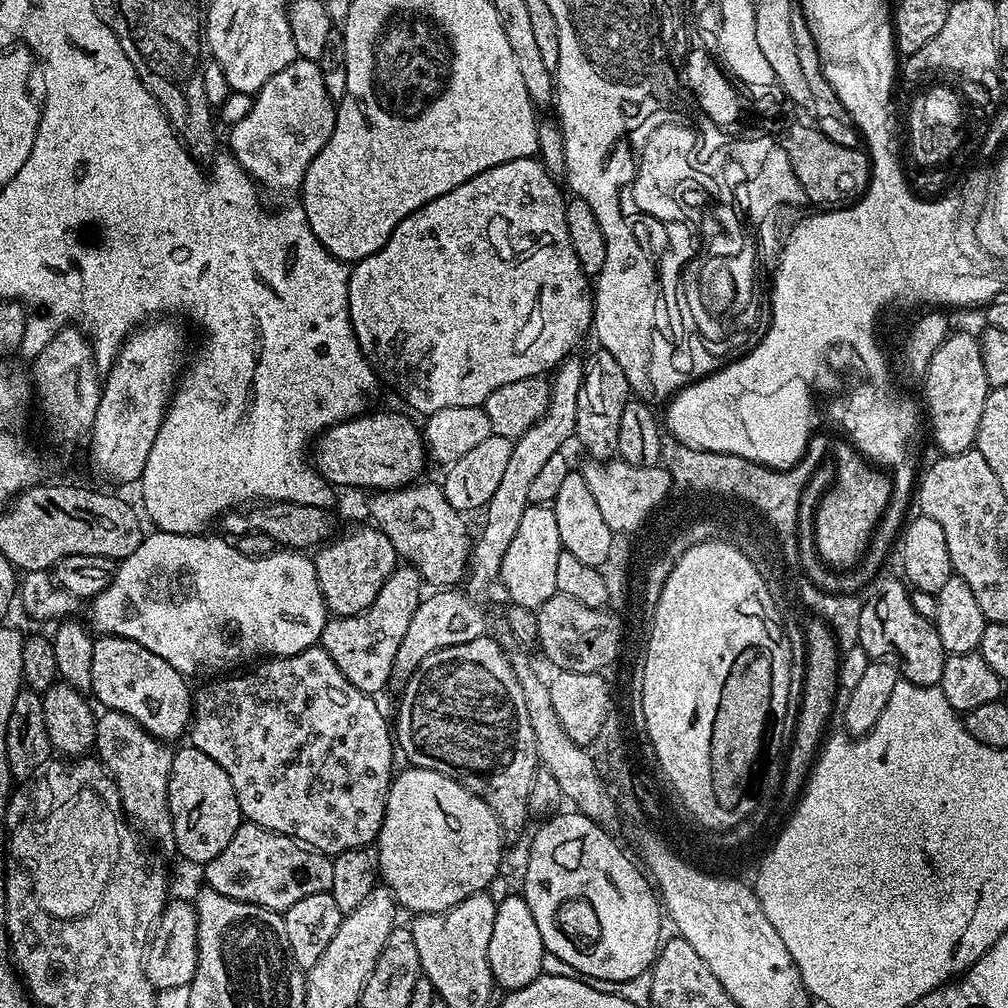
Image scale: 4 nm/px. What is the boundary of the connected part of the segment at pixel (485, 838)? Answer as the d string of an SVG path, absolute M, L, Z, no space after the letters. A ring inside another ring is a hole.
M408 766L405 769L405 772L397 771L392 777L384 807L384 824L374 841L378 876L383 887L392 891L392 897L401 909L409 908L412 914L444 912L458 906L458 902L485 891L490 880L502 872L500 859L504 856L506 840L494 810L490 810L482 798L466 790L457 780L425 768Z

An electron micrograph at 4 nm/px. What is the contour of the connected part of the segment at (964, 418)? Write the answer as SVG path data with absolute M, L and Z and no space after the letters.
M953 331L934 350L934 358L922 374L924 380L924 404L928 407L928 424L932 427L932 440L949 456L971 449L976 442L978 422L982 422L982 406L990 385L986 378L986 366L982 366L980 341L968 332Z

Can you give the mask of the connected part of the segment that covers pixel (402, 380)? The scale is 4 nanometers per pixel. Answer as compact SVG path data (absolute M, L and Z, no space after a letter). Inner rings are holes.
M527 156L526 158L514 158L514 162L502 162L502 166L494 166L490 170L482 170L482 174L474 174L474 178L470 178L466 182L462 182L462 186L458 186L454 190L450 190L446 194L442 194L438 198L434 198L430 202L426 202L426 206L422 206L418 210L414 210L414 214L410 214L402 222L398 222L398 226L390 234L388 241L376 251L366 258L355 261L351 265L348 273L348 321L352 323L352 333L360 347L360 353L364 359L372 365L373 372L381 381L384 380L392 388L400 391L400 396L404 400L408 400L408 404L413 408L411 411L424 412L423 414L431 414L438 410L446 410L446 406L474 406L475 408L483 406L486 398L490 398L490 394L494 394L494 390L498 390L498 386L506 386L509 382L518 382L522 378L530 378L531 376L544 376L551 373L557 364L563 360L569 359L573 355L572 352L580 344L580 339L584 335L589 335L592 328L592 309L594 307L594 288L590 283L590 278L582 269L578 262L578 256L574 254L574 248L570 246L570 232L566 230L566 196L560 193L560 188L555 184L553 173L549 172L539 159Z

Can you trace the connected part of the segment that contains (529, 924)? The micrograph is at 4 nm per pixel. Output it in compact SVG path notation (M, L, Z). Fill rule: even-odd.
M509 894L504 901L496 905L494 914L494 931L490 933L490 970L495 987L508 988L504 990L515 990L517 988L528 988L530 982L541 979L542 958L544 957L544 943L542 934L538 934L538 925L534 923L534 914L530 914L530 906L526 906L523 895Z

